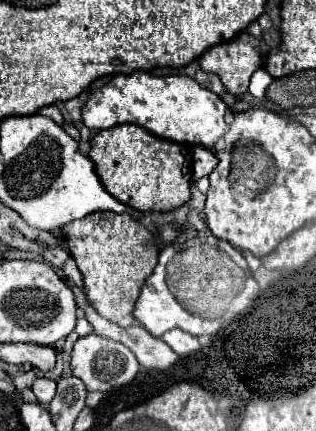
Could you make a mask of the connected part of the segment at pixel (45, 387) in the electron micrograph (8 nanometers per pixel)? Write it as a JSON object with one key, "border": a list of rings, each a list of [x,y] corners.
{"border":[[[36,378],[32,384],[32,392],[36,394],[40,404],[48,404],[56,394],[56,382],[50,378]]]}

